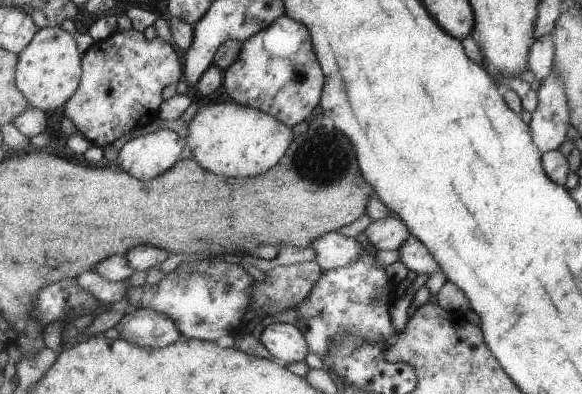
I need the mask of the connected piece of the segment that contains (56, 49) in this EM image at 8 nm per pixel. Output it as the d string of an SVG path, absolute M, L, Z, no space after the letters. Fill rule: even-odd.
M63 28L40 29L32 43L19 55L16 74L17 86L33 107L55 112L76 94L84 73L83 57L77 48L77 35Z

